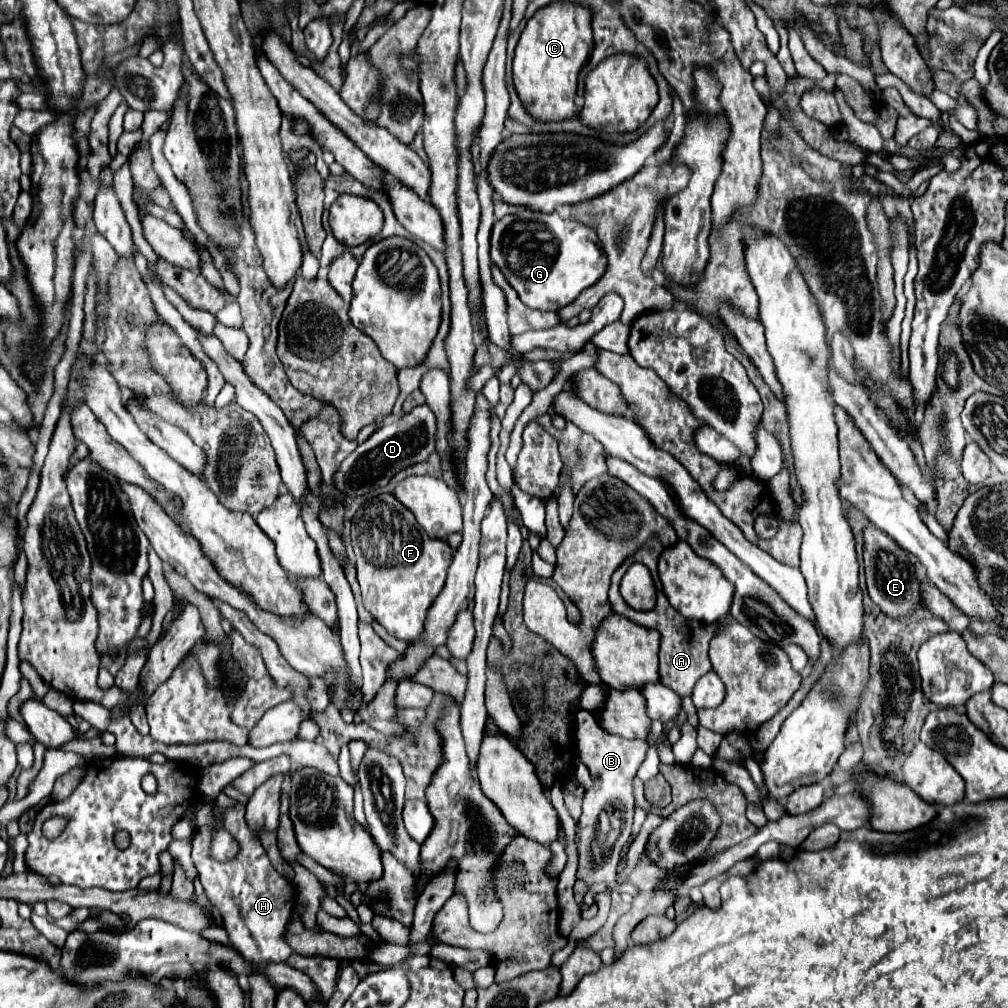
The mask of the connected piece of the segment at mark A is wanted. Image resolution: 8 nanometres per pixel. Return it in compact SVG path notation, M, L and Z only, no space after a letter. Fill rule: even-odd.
M648 538L648 542L644 542L644 546L640 546L640 550L636 550L630 558L626 558L618 568L616 572L612 574L612 582L610 582L610 592L608 592L608 600L610 600L610 606L612 606L612 612L636 622L636 624L644 624L648 628L656 628L662 636L662 646L660 646L660 676L662 676L662 684L672 688L676 694L680 696L690 696L692 690L694 690L694 684L698 682L700 676L704 676L706 672L712 670L710 666L710 658L708 658L708 644L710 640L716 636L718 632L718 622L712 622L712 624L700 624L700 622L690 622L686 620L682 614L678 614L668 598L664 596L662 592L662 586L660 586L660 580L658 580L658 572L656 572L656 564L658 564L658 556L662 554L664 546L658 538ZM632 562L642 562L648 566L650 574L654 576L654 584L656 584L656 590L658 590L658 602L656 606L650 610L650 612L638 612L638 610L632 610L630 606L624 606L624 598L620 596L620 580L626 572L626 568L632 564Z

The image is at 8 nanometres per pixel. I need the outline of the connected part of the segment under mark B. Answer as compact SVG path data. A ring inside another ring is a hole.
M580 710L576 714L574 726L576 752L578 758L588 766L594 786L586 790L582 802L580 816L580 846L578 846L578 872L598 874L608 886L614 884L618 856L624 842L632 834L632 816L634 816L634 786L632 780L640 764L646 758L648 742L640 740L624 740L620 736L612 736L604 732L588 710ZM622 822L622 826L620 826Z

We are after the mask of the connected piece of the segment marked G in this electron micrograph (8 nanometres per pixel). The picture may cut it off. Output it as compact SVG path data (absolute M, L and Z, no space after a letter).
M518 210L514 214L504 216L502 220L492 226L490 236L490 258L500 268L508 284L518 292L520 300L534 310L560 310L568 304L572 304L582 290L596 284L598 278L606 272L606 254L600 248L600 244L582 238L580 240L580 222L574 220L562 220L556 212L544 214L544 212L530 212L530 210Z

